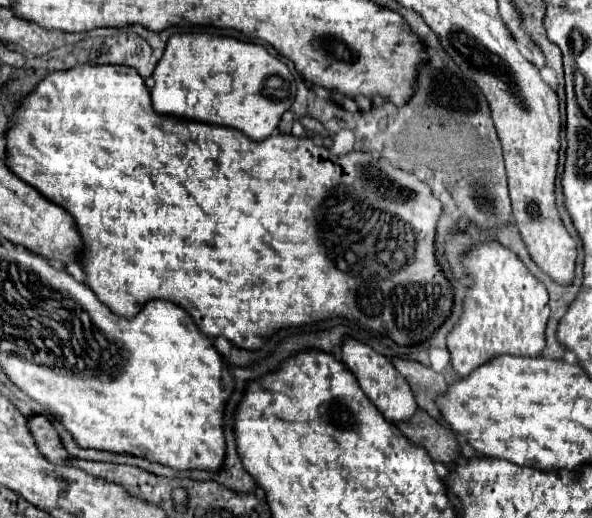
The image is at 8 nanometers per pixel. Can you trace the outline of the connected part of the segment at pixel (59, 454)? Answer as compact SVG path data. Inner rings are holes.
M41 414L29 416L27 424L31 428L31 434L35 436L35 444L37 444L39 452L43 452L43 456L47 460L51 460L51 464L61 464L69 456L59 440L57 430L45 416L41 416Z

